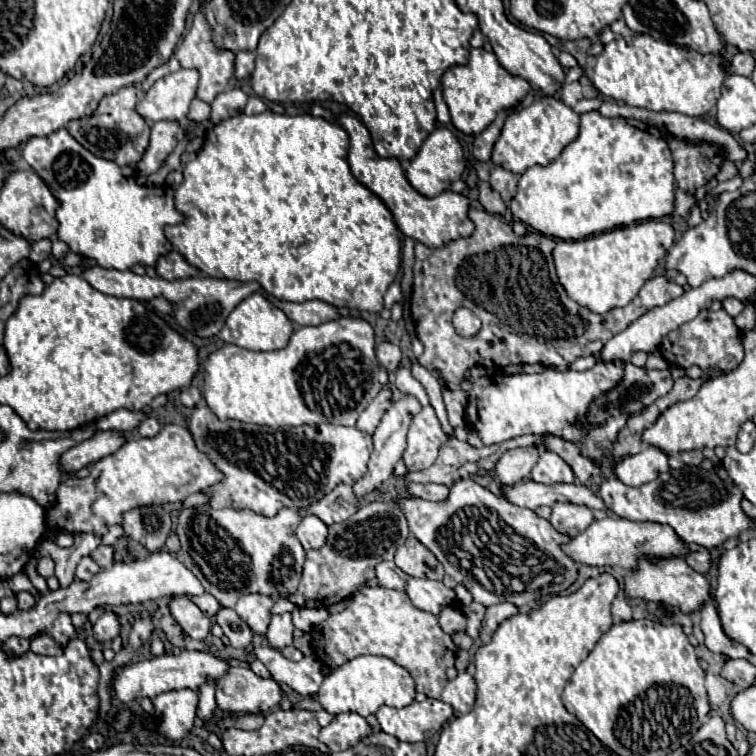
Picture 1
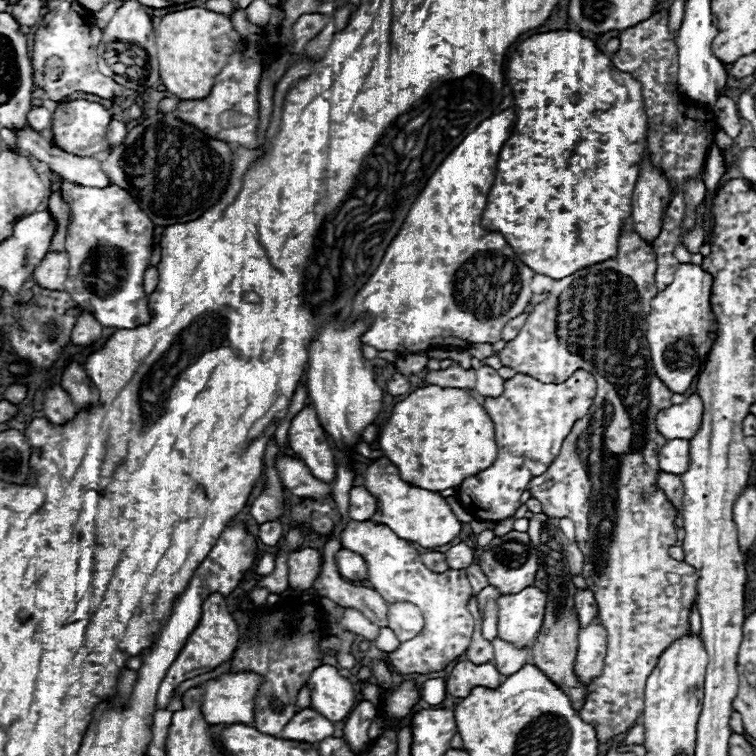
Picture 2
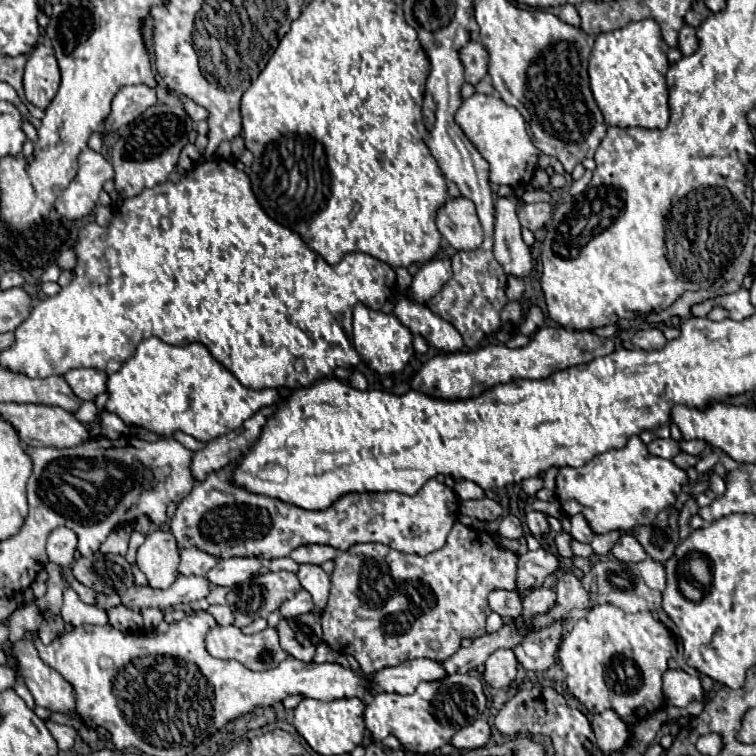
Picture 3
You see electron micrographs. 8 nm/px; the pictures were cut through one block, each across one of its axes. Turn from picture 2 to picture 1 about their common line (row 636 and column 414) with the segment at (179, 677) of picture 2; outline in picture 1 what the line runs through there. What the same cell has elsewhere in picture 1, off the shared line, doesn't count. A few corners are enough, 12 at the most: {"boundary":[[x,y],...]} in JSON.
{"boundary":[[342,114],[352,174],[404,236],[444,248],[468,238],[470,200],[422,196],[398,158],[380,158],[358,118]]}

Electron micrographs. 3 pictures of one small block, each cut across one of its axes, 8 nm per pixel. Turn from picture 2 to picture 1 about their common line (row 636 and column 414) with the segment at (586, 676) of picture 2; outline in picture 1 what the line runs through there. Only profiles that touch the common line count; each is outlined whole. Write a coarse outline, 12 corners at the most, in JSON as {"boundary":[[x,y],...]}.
{"boundary":[[408,578],[406,594],[418,610],[438,614],[456,602],[436,580]]}

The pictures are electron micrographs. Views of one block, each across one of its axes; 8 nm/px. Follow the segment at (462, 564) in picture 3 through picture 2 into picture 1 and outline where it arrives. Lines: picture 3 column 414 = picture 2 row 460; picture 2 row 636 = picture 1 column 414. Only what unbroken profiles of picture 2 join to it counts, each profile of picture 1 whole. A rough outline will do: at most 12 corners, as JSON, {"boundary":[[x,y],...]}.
{"boundary":[[364,588],[312,638],[336,668],[362,654],[440,698],[456,646],[406,592]]}

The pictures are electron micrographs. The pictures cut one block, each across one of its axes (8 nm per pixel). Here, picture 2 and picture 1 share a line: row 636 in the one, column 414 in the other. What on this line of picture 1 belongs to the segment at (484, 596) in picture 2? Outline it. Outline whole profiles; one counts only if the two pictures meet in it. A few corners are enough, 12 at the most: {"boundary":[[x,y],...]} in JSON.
{"boundary":[[444,484],[408,486],[416,498],[442,502],[450,488]]}

